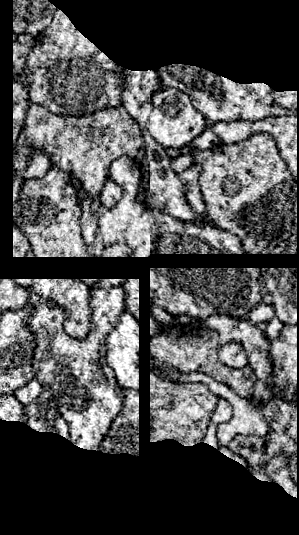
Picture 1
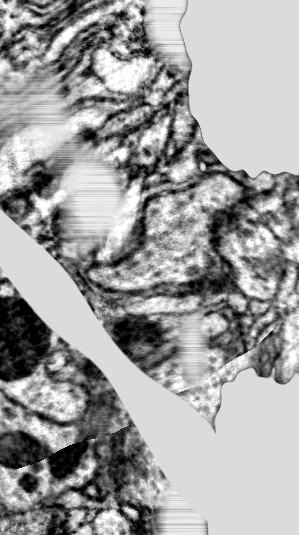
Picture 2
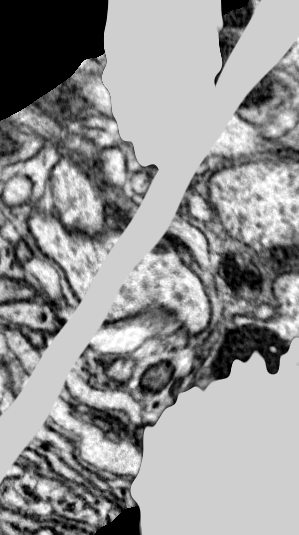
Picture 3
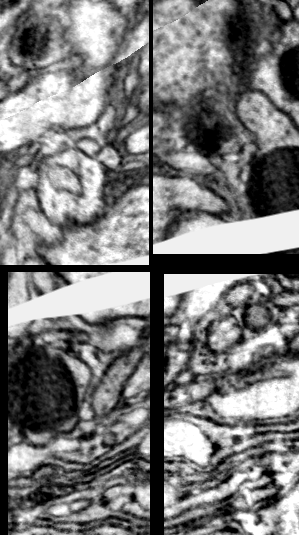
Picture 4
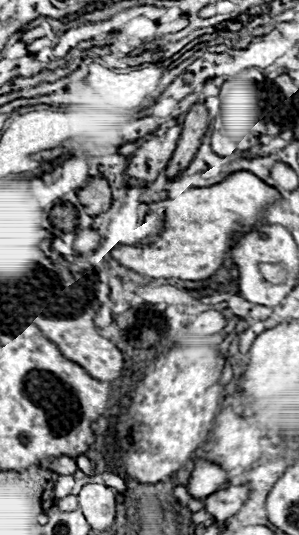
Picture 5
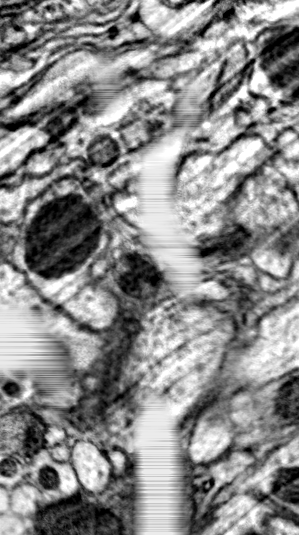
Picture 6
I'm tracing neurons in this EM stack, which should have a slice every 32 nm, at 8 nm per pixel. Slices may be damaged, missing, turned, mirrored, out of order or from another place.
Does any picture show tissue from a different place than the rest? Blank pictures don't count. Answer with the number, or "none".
1

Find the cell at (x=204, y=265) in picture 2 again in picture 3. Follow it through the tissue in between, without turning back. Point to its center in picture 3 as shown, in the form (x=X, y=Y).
(x=137, y=279)

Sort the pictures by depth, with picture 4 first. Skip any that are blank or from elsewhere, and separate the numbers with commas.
4, 5, 2, 6, 3

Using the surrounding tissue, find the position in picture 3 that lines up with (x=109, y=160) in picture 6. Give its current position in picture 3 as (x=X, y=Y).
(x=161, y=364)

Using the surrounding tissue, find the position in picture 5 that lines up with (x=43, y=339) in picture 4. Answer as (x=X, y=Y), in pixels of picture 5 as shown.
(x=283, y=139)

